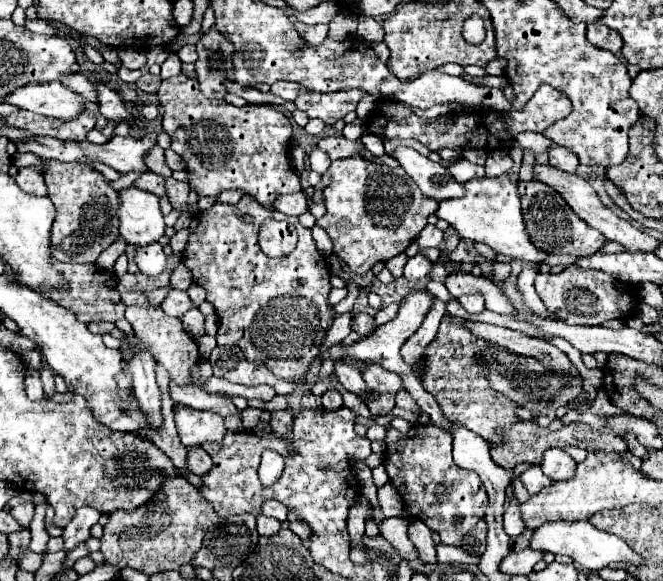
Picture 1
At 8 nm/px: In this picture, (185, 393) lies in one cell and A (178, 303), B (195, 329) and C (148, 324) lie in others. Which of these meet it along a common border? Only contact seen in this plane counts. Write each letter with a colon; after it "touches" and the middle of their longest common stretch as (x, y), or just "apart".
A: apart
B: apart
C: touches (182, 382)

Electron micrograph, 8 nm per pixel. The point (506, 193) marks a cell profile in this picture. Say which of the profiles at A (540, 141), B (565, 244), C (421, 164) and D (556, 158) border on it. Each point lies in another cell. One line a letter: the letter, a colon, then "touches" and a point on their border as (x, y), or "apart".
A: touches (520, 145)
B: touches (524, 222)
C: touches (455, 197)
D: apart

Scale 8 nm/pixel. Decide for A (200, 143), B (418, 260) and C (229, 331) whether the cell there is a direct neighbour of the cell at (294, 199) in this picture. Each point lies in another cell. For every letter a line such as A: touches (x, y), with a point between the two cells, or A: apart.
A: touches (284, 194)
B: apart
C: touches (281, 213)

